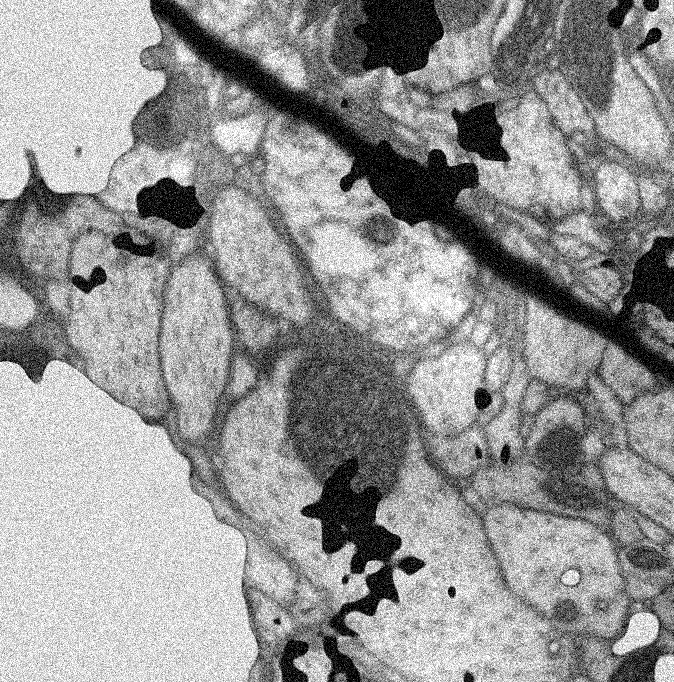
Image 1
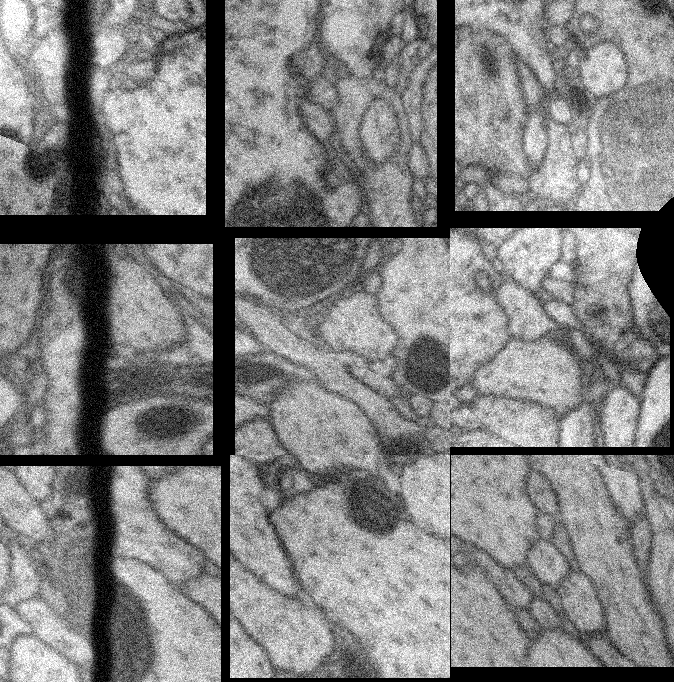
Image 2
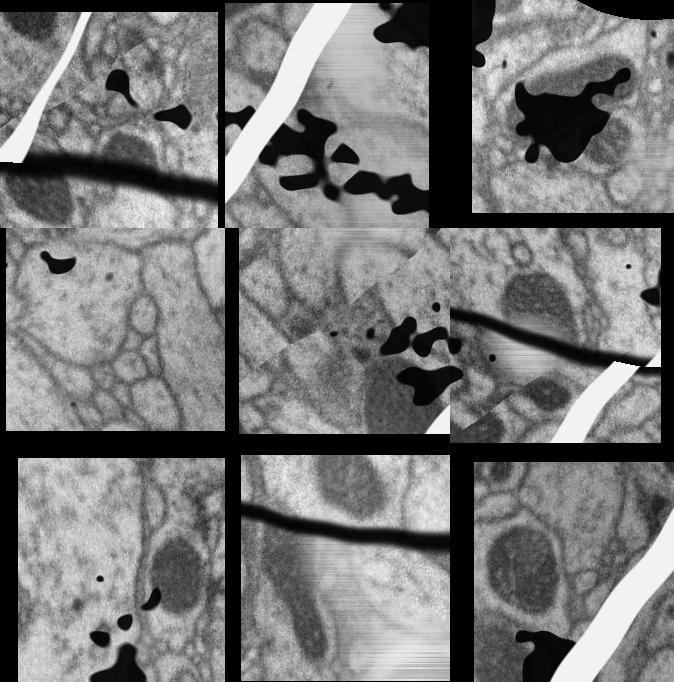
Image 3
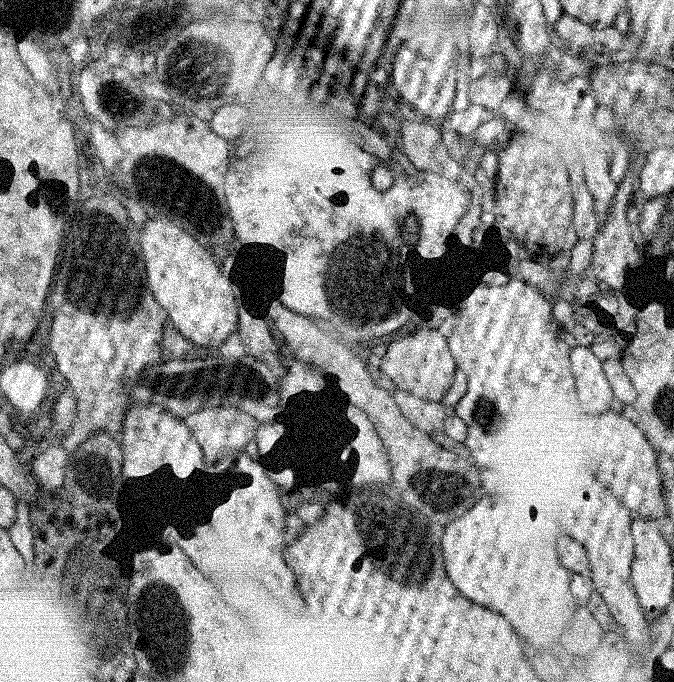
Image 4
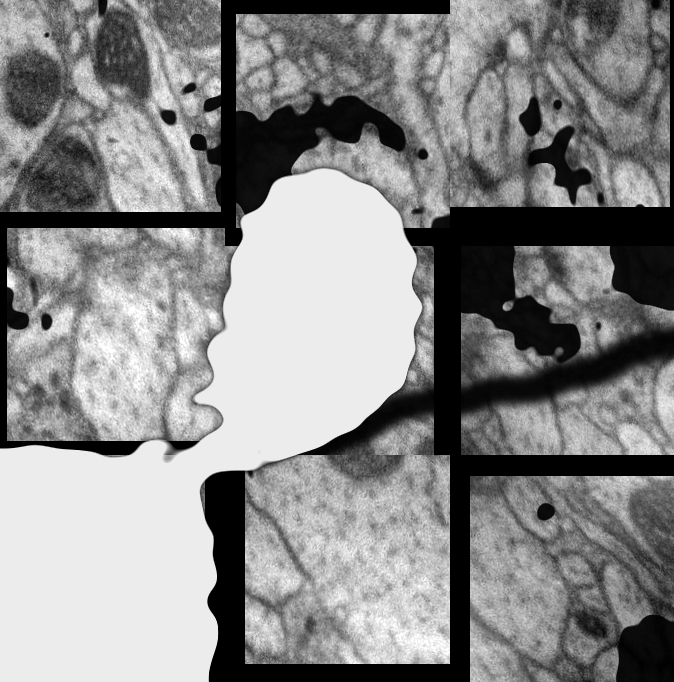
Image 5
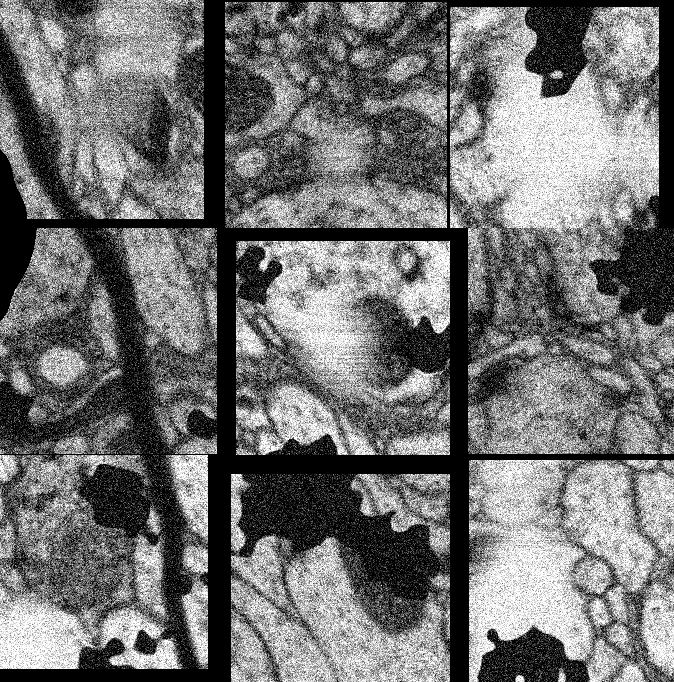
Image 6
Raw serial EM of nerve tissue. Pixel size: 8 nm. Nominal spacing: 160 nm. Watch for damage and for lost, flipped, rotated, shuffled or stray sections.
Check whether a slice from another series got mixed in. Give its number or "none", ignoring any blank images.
none

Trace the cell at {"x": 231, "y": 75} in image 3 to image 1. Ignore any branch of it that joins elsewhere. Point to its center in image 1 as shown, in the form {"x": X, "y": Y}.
{"x": 197, "y": 349}

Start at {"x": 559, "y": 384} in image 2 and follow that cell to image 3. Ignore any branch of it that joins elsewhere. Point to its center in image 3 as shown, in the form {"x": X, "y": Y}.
{"x": 138, "y": 217}

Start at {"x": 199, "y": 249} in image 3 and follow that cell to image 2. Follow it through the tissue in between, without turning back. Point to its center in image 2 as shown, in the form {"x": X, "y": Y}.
{"x": 577, "y": 430}

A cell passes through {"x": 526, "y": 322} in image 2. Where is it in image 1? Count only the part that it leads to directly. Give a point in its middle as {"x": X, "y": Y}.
{"x": 622, "y": 366}

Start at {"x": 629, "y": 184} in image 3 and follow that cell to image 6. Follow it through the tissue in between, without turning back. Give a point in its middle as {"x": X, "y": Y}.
{"x": 251, "y": 164}

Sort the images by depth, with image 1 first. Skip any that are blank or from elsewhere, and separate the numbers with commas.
1, 5, 6, 4, 2, 3

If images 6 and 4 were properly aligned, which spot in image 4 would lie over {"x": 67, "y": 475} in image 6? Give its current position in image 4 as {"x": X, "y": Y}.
{"x": 59, "y": 505}

